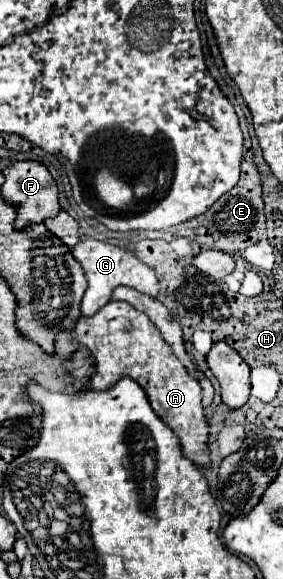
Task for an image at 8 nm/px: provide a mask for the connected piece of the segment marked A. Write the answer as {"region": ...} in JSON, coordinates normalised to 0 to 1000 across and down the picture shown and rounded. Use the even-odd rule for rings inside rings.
{"region":[[[385,520],[336,544],[286,544],[258,572],[216,572],[194,582],[194,606],[216,617],[244,617],[279,596],[307,596],[336,617],[336,644],[314,655],[329,672],[385,672],[385,665],[435,648],[484,655],[512,672],[541,710],[625,748],[647,786],[696,803],[739,807],[739,779],[724,769],[739,744],[710,699],[710,665],[611,613],[604,599],[576,589],[562,568],[512,541],[442,520]]]}

